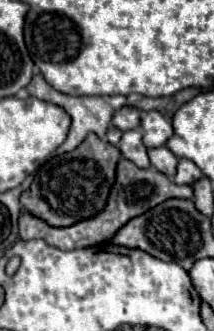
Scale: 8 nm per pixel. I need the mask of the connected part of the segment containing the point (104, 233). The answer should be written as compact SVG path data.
M121 158L117 166L117 180L115 180L115 186L111 188L111 198L107 200L107 210L103 210L103 214L97 214L95 218L89 218L87 222L79 222L69 228L53 228L53 226L47 226L43 220L23 212L19 218L19 236L23 240L41 238L49 246L55 246L59 250L77 250L77 248L97 246L101 242L109 242L119 232L119 228L123 228L131 218L145 214L147 210L155 208L157 204L169 198L193 198L193 188L175 184L171 178L167 178L165 174L159 174L159 170L155 168L143 170L143 168L137 168L131 160Z

